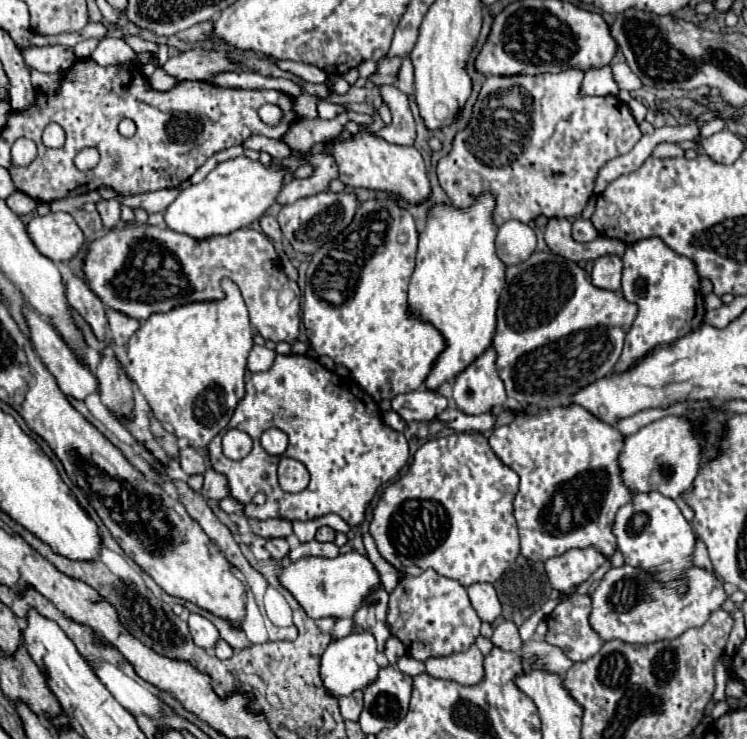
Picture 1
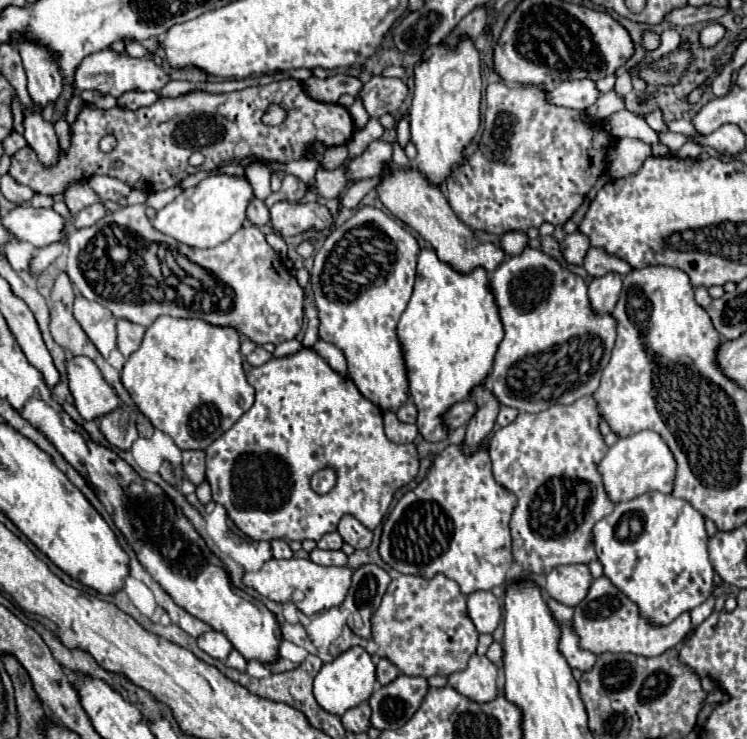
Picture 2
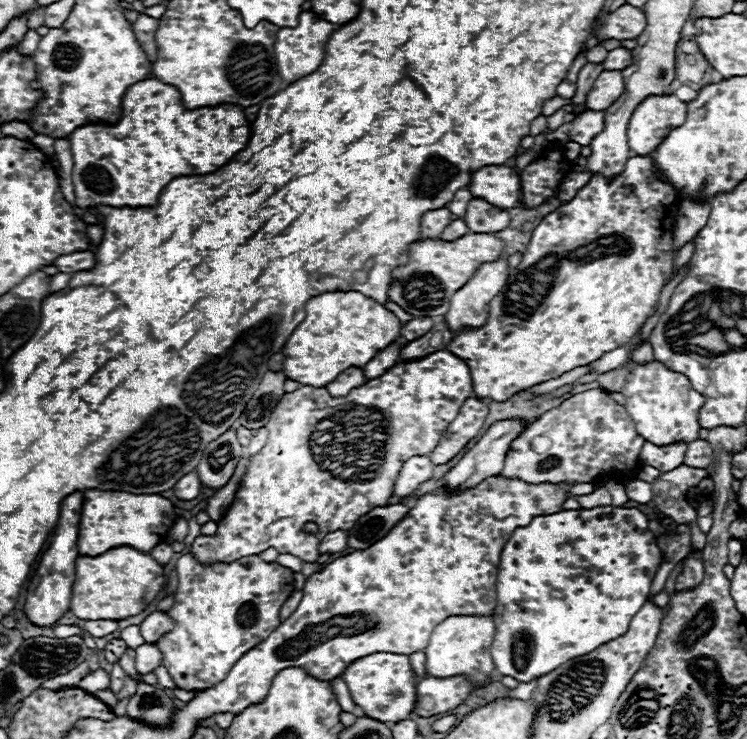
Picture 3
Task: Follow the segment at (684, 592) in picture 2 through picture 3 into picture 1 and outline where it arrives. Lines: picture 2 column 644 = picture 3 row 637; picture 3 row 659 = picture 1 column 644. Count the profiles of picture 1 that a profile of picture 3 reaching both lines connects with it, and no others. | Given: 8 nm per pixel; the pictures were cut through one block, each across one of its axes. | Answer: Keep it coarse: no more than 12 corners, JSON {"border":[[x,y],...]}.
{"border":[[634,494],[612,534],[628,566],[680,596],[696,532],[672,498]]}

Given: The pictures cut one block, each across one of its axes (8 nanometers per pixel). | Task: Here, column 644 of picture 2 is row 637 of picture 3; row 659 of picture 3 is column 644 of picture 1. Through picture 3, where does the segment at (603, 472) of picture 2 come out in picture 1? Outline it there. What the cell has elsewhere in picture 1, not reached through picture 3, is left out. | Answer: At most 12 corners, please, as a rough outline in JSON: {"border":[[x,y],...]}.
{"border":[[666,416],[624,438],[632,492],[676,500],[694,484],[704,438]]}

